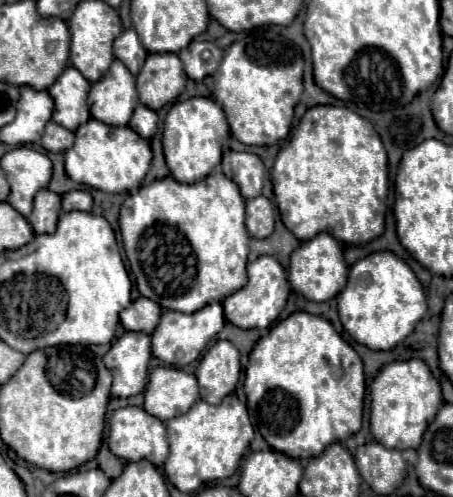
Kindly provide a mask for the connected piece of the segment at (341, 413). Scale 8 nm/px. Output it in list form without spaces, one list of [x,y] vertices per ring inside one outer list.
[[[293,312],[251,350],[245,394],[249,416],[271,448],[291,458],[313,458],[331,442],[341,442],[361,430],[363,360],[329,320]]]

